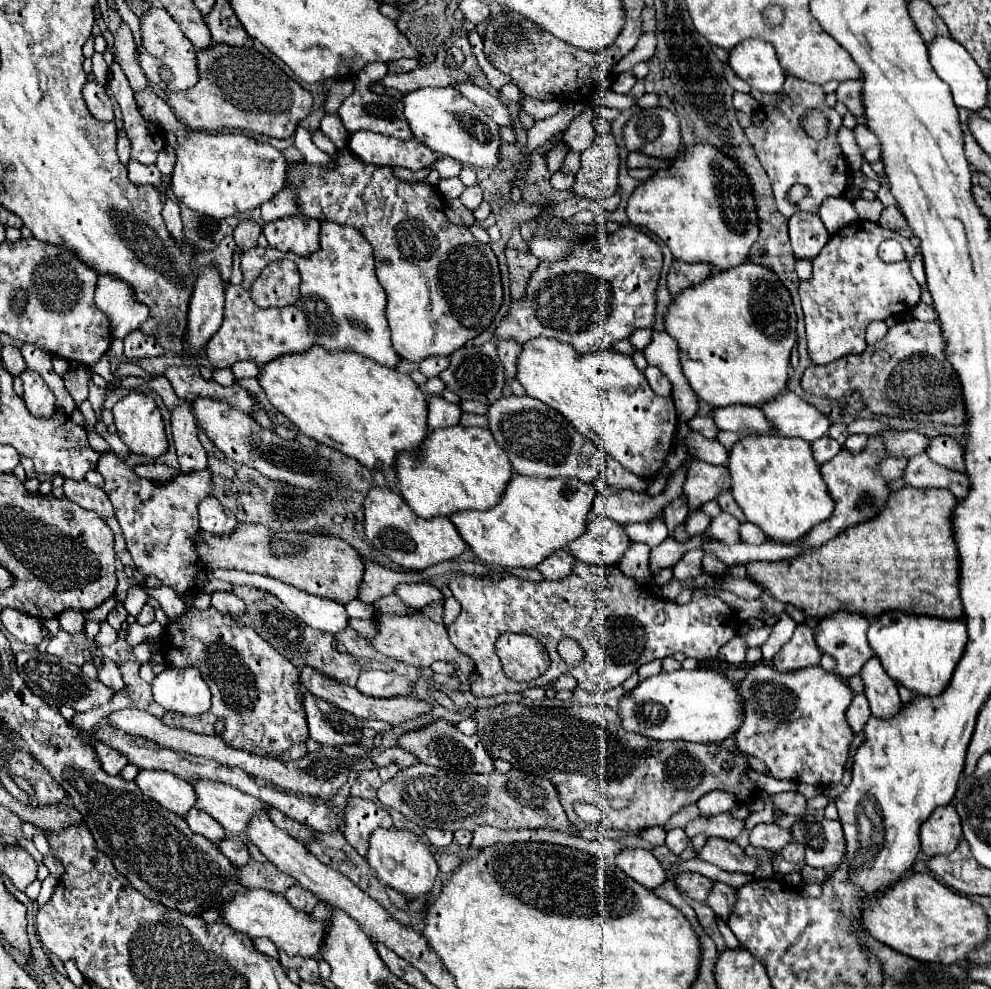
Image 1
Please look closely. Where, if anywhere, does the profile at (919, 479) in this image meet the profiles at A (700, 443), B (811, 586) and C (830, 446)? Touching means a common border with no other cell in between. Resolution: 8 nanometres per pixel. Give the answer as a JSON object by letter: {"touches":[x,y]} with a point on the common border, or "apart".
{"A":"apart","B":{"touches":[937,488]},"C":"apart"}

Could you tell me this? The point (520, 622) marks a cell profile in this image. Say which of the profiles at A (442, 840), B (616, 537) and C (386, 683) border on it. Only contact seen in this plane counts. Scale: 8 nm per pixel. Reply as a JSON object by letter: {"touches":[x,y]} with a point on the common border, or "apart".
{"A":"apart","B":{"touches":[596,564]},"C":"apart"}

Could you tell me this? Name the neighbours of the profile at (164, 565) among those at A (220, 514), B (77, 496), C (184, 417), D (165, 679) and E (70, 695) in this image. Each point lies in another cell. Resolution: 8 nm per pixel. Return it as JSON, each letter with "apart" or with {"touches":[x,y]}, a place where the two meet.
{"A":{"touches":[198,512]},"B":{"touches":[109,500]},"C":{"touches":[194,472]},"D":"apart","E":"apart"}

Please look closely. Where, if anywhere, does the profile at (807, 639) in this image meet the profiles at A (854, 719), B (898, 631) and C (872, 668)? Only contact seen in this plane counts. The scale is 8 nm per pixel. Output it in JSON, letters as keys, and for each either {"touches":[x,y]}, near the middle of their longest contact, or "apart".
{"A":"apart","B":"apart","C":"apart"}

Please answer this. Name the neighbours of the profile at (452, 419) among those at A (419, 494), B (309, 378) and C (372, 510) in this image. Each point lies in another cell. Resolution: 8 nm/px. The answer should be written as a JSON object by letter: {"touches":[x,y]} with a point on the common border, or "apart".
{"A":{"touches":[443,427]},"B":{"touches":[427,414]},"C":"apart"}

